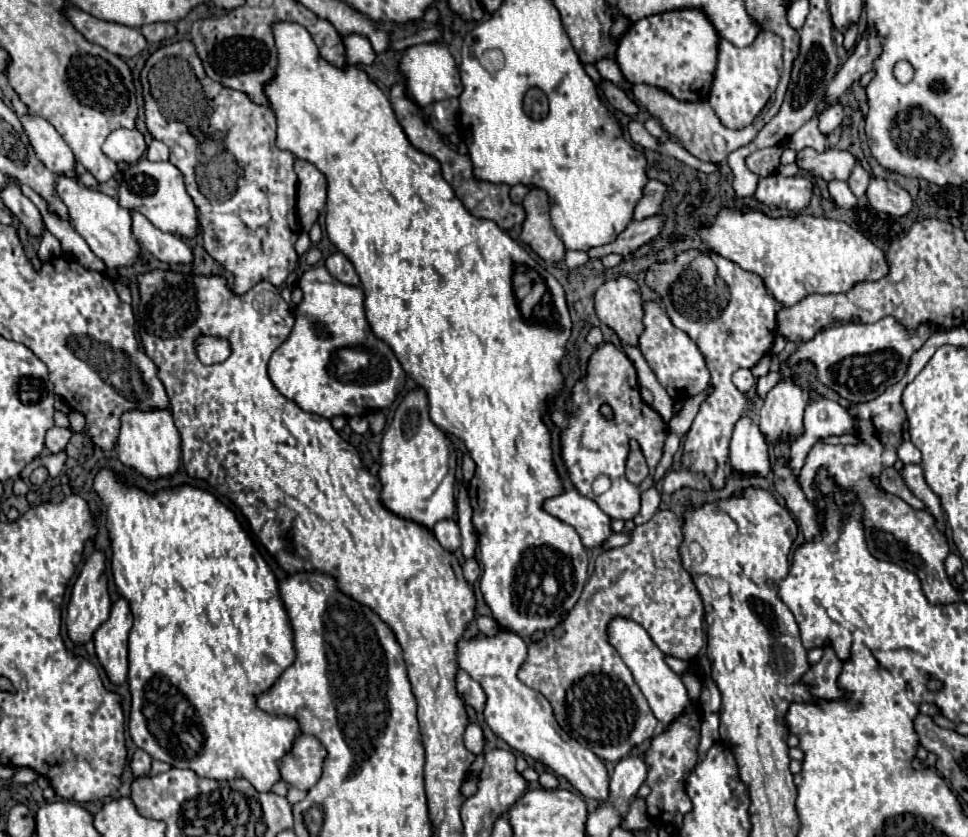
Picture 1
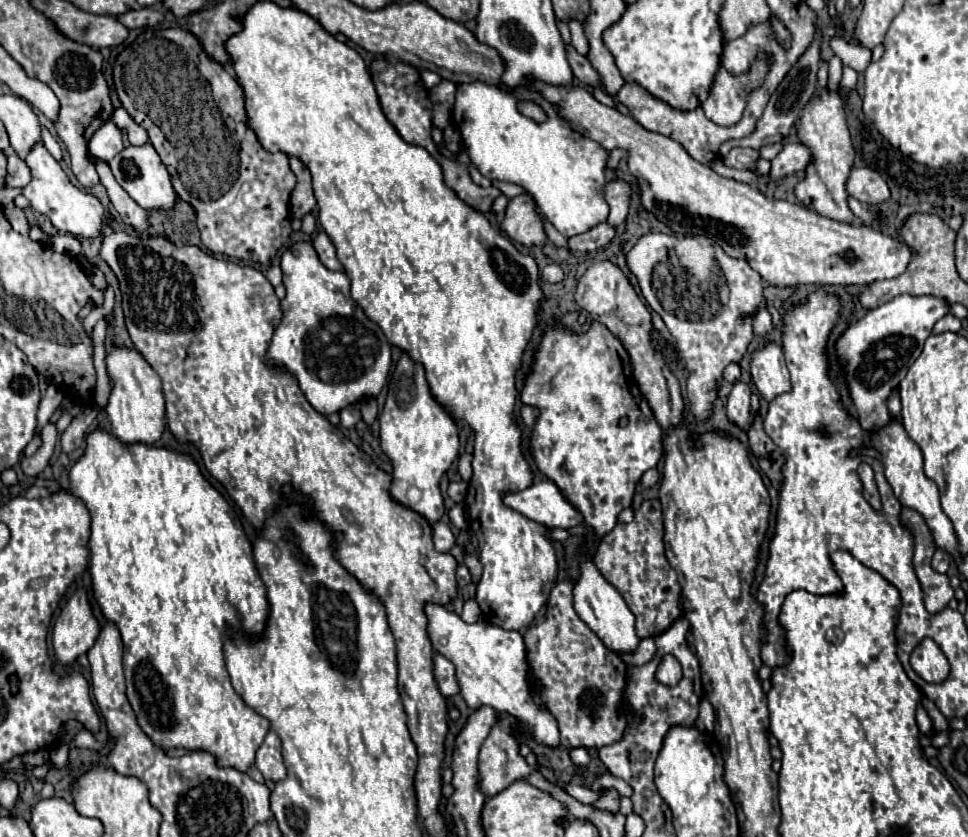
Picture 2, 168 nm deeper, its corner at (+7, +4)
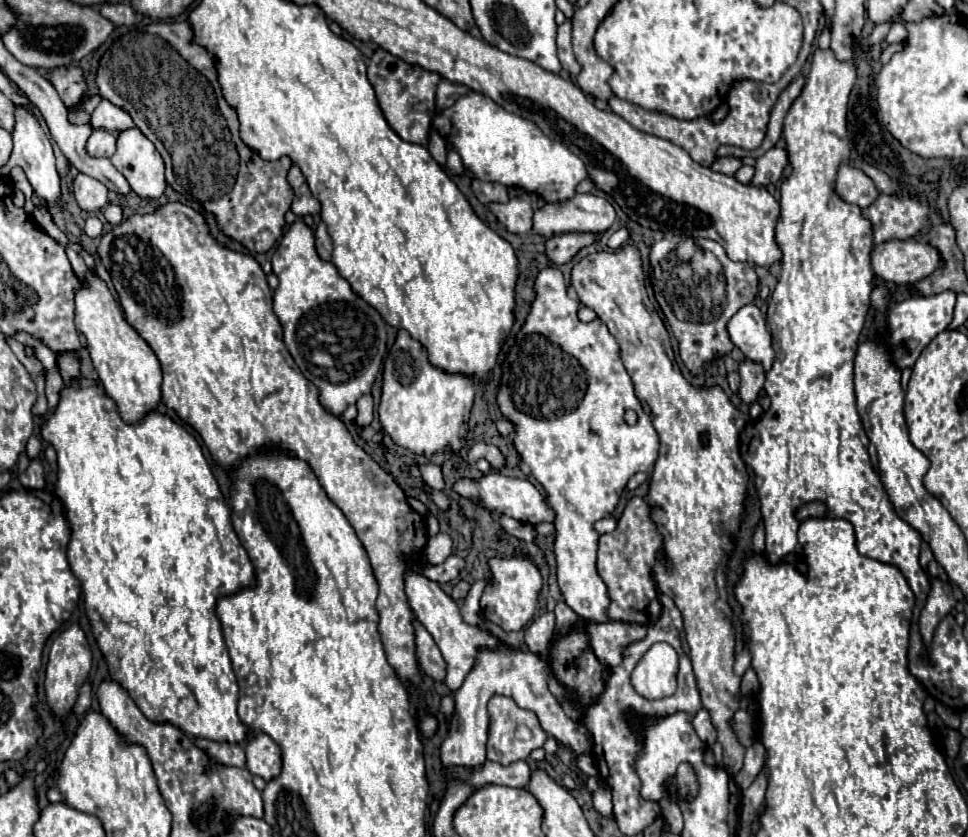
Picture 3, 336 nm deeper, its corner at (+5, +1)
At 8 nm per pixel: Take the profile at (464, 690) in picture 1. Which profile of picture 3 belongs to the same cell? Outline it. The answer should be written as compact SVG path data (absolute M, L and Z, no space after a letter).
M413 618L413 628L415 628L415 652L417 652L419 666L433 680L443 680L445 678L445 660L433 640L433 636L427 632L427 628L417 618Z

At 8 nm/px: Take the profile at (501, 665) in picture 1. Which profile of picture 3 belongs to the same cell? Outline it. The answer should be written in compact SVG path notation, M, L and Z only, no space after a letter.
M415 568L405 570L405 594L417 620L429 630L439 650L445 654L445 664L447 664L445 684L451 692L455 692L457 688L461 688L465 676L469 674L469 668L473 668L473 656L477 656L477 648L481 648L481 644L493 644L493 636L489 636L489 632L479 626L465 624L457 604L441 590L441 586L429 580L427 576L423 576L421 572L417 572Z

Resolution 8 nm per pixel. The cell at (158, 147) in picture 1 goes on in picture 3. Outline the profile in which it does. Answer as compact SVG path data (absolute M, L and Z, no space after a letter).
M101 100L91 116L91 126L117 132L117 130L133 128L133 120L129 120L129 114L125 110L117 108L109 100Z

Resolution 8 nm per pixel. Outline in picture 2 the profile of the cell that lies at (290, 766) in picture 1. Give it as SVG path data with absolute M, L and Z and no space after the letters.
M275 731L267 733L263 745L257 751L255 765L263 773L265 779L271 779L275 783L283 781L287 777L287 767L285 767L283 753L281 753L281 739Z

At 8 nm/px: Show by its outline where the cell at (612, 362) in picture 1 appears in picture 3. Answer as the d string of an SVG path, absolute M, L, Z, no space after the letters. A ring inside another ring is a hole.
M545 268L539 272L537 280L535 280L535 300L531 304L531 310L523 322L523 326L519 328L517 336L515 336L515 344L509 348L509 352L505 354L505 360L501 362L501 384L499 384L499 390L497 390L497 406L501 410L501 414L513 424L515 428L515 438L513 438L513 444L521 456L521 460L529 466L531 474L535 476L535 480L543 486L545 494L547 494L547 504L551 506L551 510L555 512L555 556L557 556L557 580L559 580L559 588L561 588L561 594L565 598L565 602L585 620L589 622L607 622L609 618L605 616L605 608L609 606L609 596L607 596L607 588L605 588L605 582L597 576L597 568L595 568L595 560L597 560L597 538L599 534L593 530L593 524L601 518L607 518L617 502L619 502L619 496L621 492L625 490L625 484L627 480L635 474L635 472L651 472L653 470L653 464L657 460L657 450L659 450L659 438L657 438L657 432L651 424L651 418L645 414L641 402L637 400L635 396L635 390L633 390L633 382L631 382L631 376L627 374L625 366L623 366L623 360L621 360L621 354L619 354L619 344L617 340L613 338L613 334L607 330L607 326L595 318L593 322L587 322L583 324L579 318L577 318L577 310L579 310L579 300L573 300L567 296L567 290L565 290L565 278L561 274L561 270L557 268ZM625 396L631 396L631 404L629 408L637 412L639 420L635 426L629 426L625 420L623 420L623 412L625 412L625 406L627 406L627 398Z

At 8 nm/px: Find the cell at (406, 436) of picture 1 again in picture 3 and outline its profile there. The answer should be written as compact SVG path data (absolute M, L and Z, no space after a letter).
M399 330L395 344L389 348L383 364L379 420L399 446L415 454L431 456L439 450L459 450L465 442L467 420L475 398L475 380L467 374L449 374L433 366L427 350L411 338L407 330Z

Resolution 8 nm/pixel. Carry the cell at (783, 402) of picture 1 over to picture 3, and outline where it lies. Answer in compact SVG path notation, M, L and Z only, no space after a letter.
M755 304L739 308L727 322L727 332L731 342L749 356L749 360L757 360L759 364L765 364L765 370L769 370L769 364L773 364L771 336L765 328L765 316Z

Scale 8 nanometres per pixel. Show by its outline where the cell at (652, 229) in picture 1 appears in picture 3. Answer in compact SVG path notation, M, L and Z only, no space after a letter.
M589 232L557 234L557 236L551 236L545 242L545 256L551 260L551 264L561 266L561 264L569 262L577 254L577 250L581 250L583 246L593 244L593 240L595 240L595 236L589 234Z

